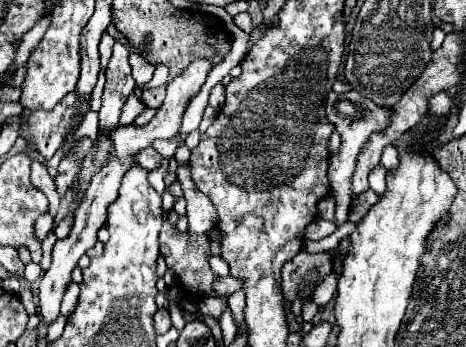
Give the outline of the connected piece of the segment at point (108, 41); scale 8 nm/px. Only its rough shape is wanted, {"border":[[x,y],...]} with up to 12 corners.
{"border":[[103,35],[99,43],[101,67],[107,67],[115,39]]}

